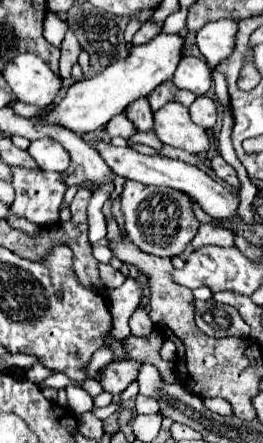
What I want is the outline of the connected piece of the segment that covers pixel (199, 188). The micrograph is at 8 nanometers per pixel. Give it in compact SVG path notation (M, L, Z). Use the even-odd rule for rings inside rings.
M92 139L92 145L98 149L98 153L102 155L102 159L108 163L108 167L116 173L122 175L126 179L134 179L146 185L160 185L160 187L172 187L178 189L186 195L190 195L202 209L204 213L208 213L214 219L228 219L238 215L238 195L228 191L224 185L220 185L218 181L214 181L212 177L208 177L204 171L200 171L194 165L182 163L182 161L174 161L168 157L160 157L160 155L140 155L130 147L114 147L112 143L104 143L102 139Z

